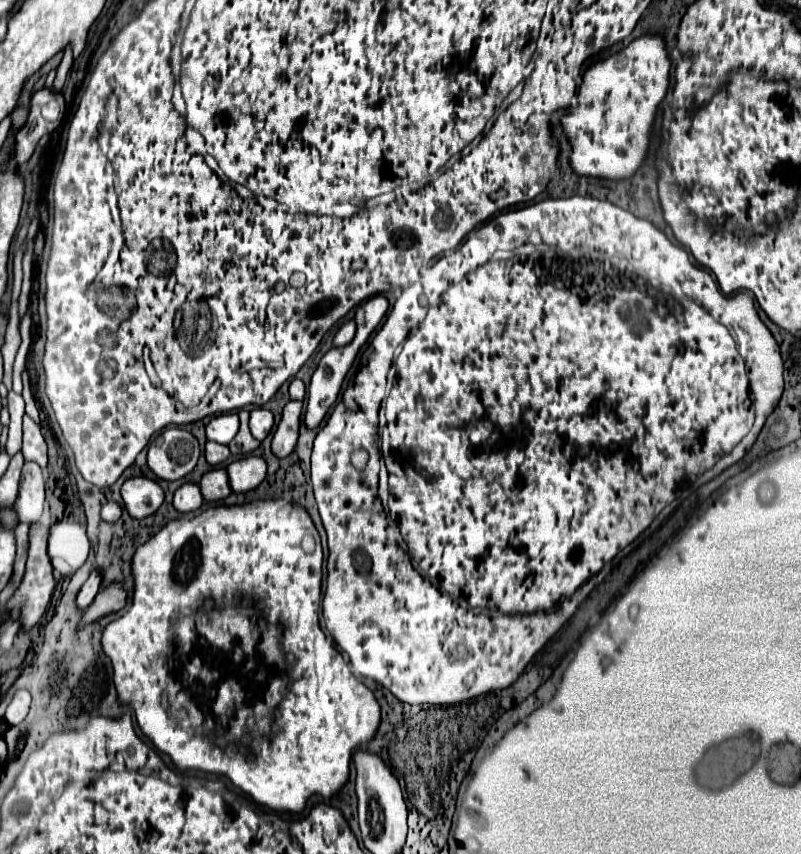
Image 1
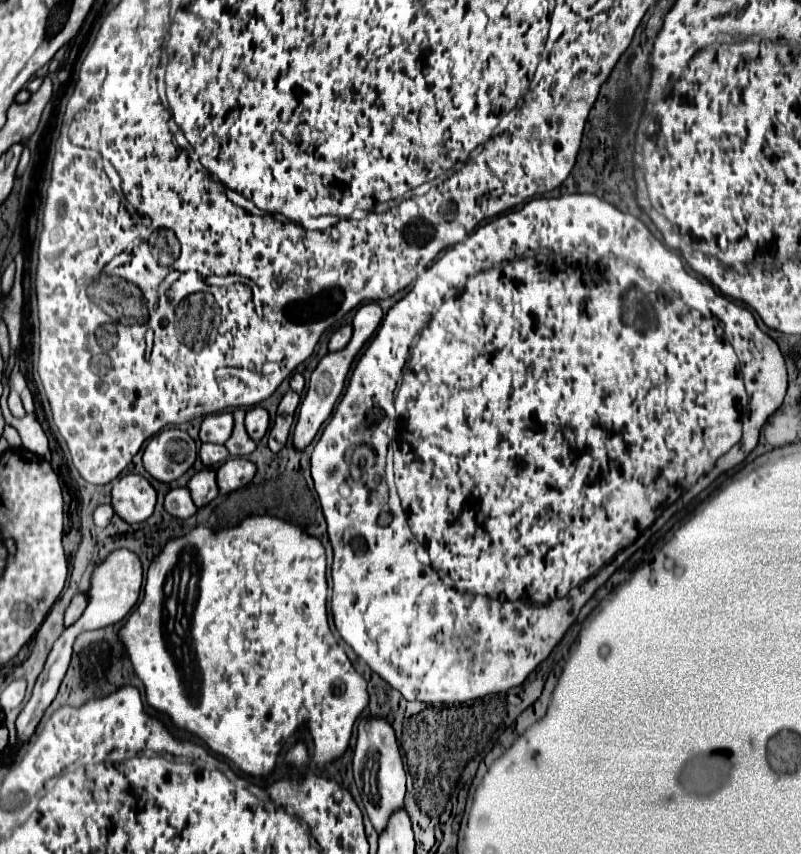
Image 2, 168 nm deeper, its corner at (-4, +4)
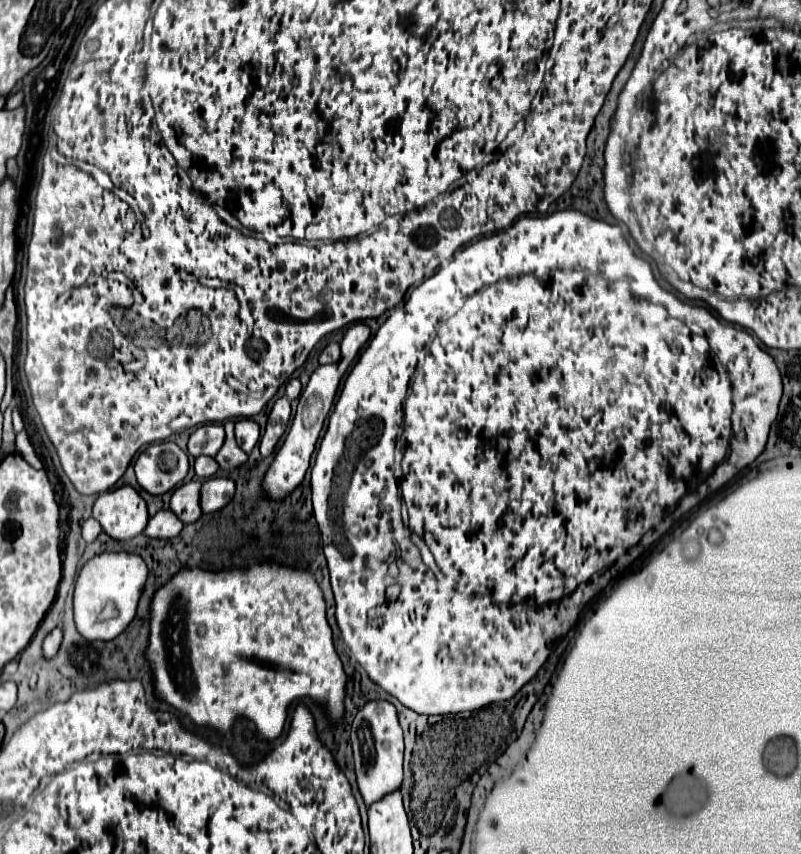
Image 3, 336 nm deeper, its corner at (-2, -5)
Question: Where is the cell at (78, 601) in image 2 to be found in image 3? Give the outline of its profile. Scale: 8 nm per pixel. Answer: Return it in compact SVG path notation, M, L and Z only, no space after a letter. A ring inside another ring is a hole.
M55 627L55 629L45 637L45 641L43 641L43 657L45 657L45 659L55 657L59 645L61 645L61 629Z

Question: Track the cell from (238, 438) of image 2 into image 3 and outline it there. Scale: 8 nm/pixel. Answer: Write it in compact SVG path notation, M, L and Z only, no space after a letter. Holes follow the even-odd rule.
M227 421L225 423L225 443L223 447L219 449L219 453L215 455L215 461L221 469L233 469L233 467L239 467L247 461L247 453L237 445L235 441L235 435L233 435L233 421Z

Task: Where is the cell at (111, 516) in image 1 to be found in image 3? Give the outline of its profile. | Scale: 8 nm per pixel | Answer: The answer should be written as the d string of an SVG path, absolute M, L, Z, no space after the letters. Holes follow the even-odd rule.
M87 519L87 521L81 525L81 535L83 535L85 543L95 541L99 533L101 533L101 529L99 529L99 523L95 523L95 519Z

